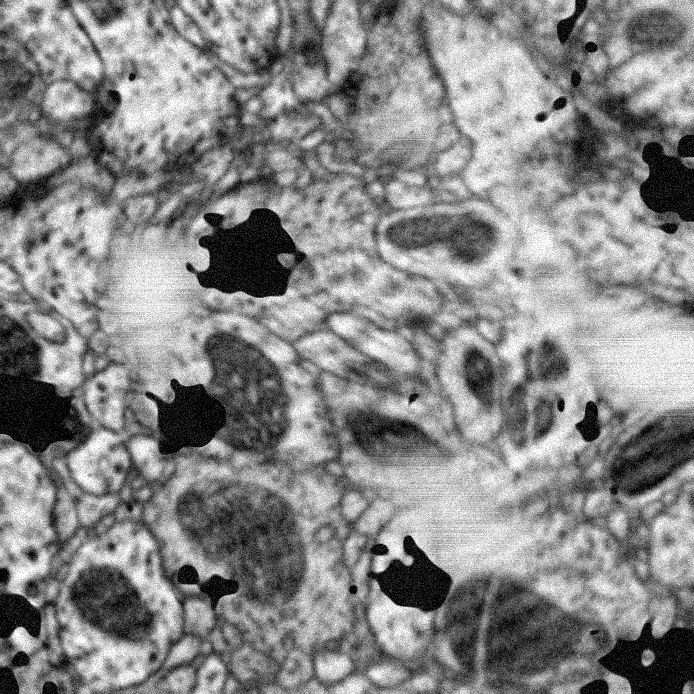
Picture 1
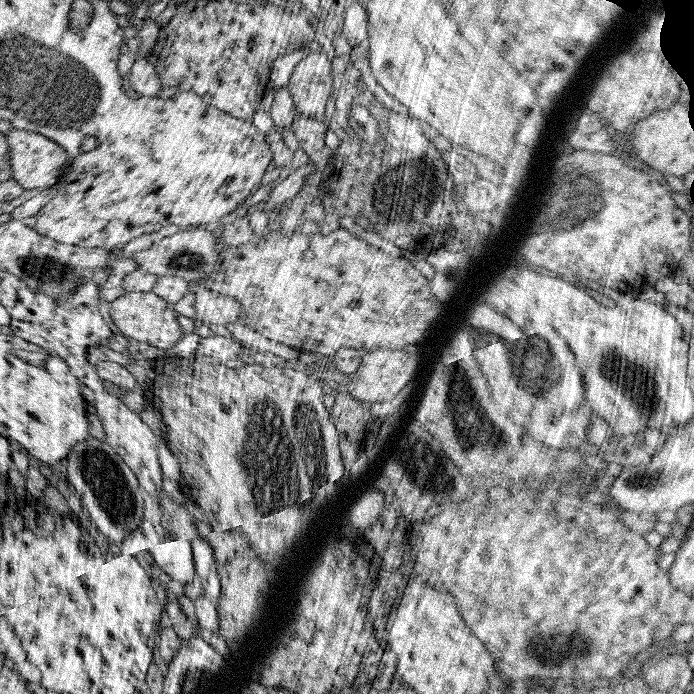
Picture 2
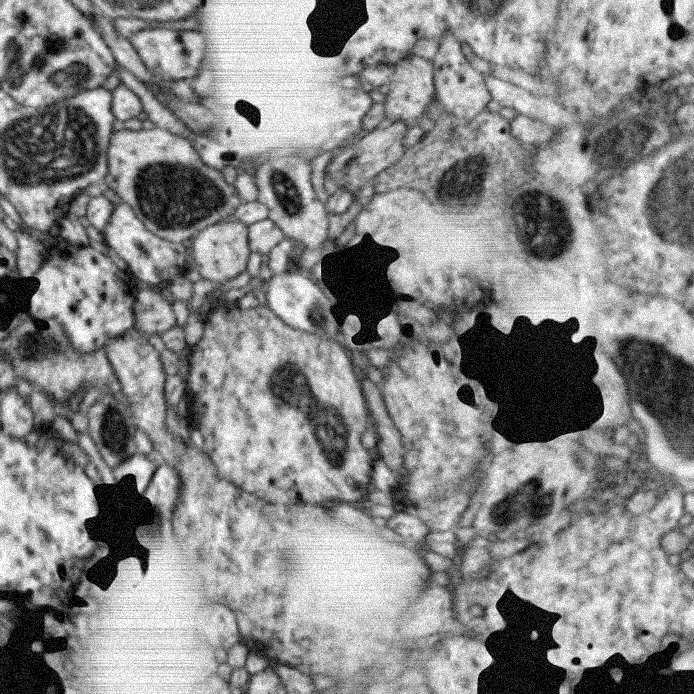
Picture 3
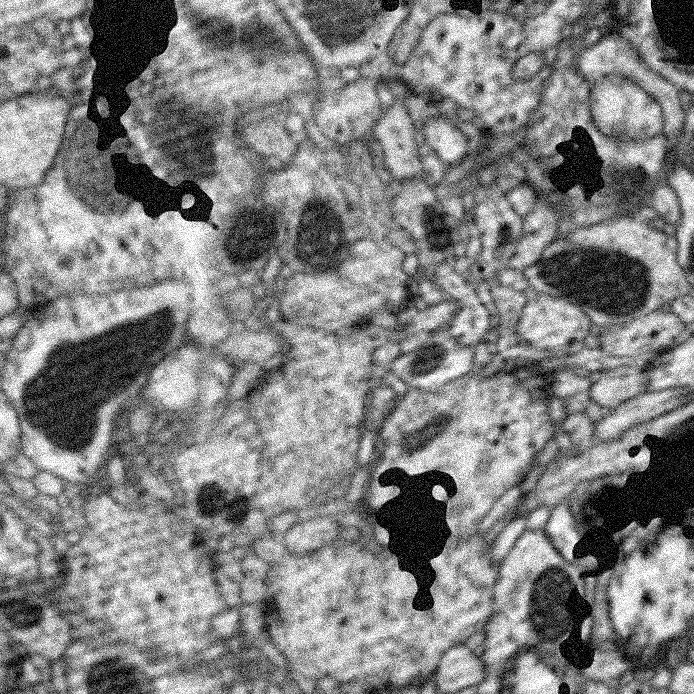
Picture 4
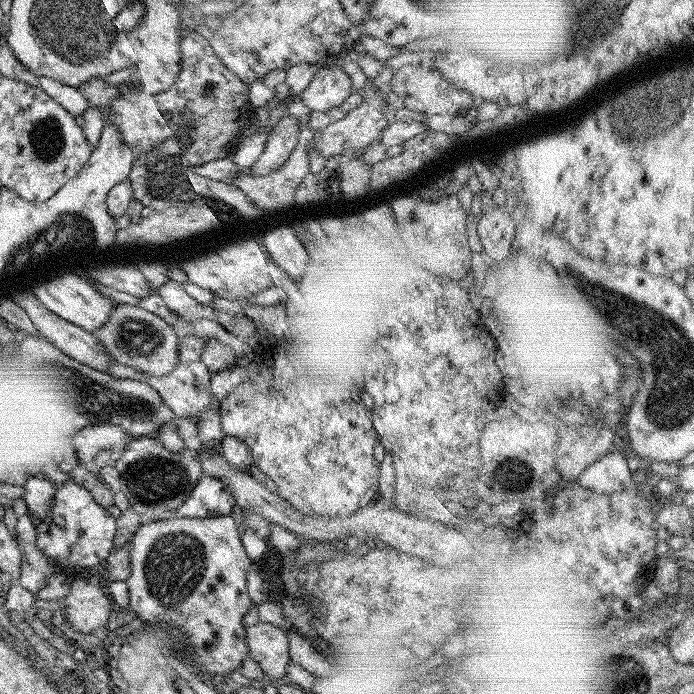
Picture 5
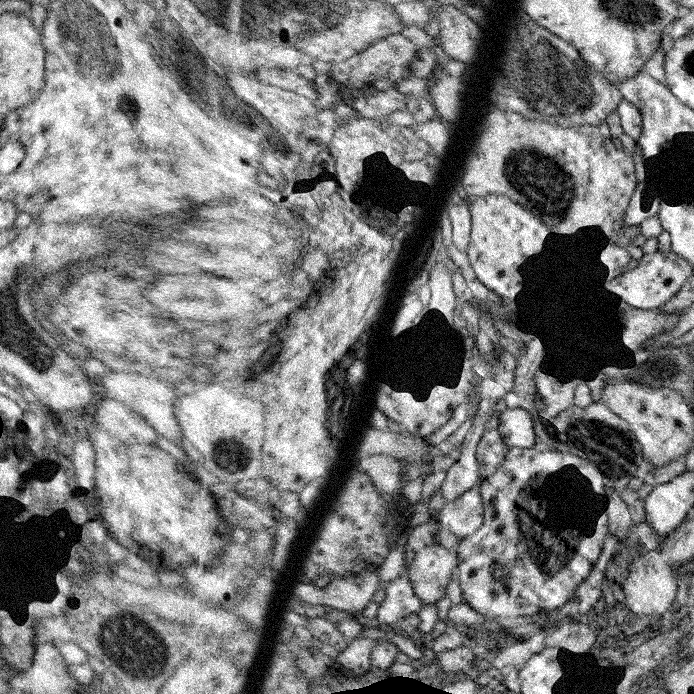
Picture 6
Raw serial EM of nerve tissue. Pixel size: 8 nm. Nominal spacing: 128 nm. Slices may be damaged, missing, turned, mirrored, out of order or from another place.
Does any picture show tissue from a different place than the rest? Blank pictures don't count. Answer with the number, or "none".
none

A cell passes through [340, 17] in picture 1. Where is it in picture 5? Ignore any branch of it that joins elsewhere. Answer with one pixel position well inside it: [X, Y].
[360, 129]

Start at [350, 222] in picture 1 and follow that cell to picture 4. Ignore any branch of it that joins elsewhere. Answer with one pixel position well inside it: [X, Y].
[373, 283]

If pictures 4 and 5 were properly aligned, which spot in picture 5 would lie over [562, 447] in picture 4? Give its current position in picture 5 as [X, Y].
[212, 419]

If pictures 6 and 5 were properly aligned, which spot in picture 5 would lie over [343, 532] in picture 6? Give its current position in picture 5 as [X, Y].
[368, 614]

